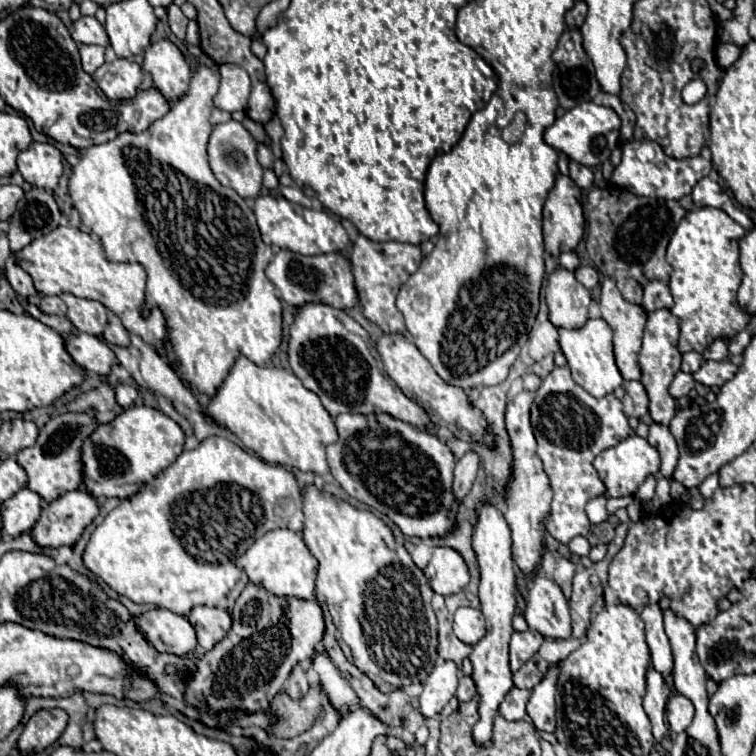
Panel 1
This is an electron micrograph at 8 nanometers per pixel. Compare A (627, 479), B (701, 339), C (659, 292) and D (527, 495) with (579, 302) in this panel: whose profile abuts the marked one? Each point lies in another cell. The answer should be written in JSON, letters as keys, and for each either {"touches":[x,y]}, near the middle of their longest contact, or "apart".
{"A":"apart","B":"apart","C":"apart","D":"apart"}

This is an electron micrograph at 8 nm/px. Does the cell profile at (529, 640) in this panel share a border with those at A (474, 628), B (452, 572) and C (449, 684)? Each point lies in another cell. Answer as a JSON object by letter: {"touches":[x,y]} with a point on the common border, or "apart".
{"A":"apart","B":"apart","C":"apart"}

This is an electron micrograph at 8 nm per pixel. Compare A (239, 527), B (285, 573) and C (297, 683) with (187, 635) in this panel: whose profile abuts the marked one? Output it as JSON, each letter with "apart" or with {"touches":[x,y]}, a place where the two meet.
{"A":{"touches":[168,610]},"B":"apart","C":"apart"}

